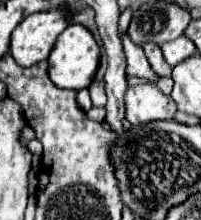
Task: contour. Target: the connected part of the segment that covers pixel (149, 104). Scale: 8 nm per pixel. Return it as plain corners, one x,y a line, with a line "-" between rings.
156,85
128,87
126,119
130,125
146,125
150,121
172,121
176,103

